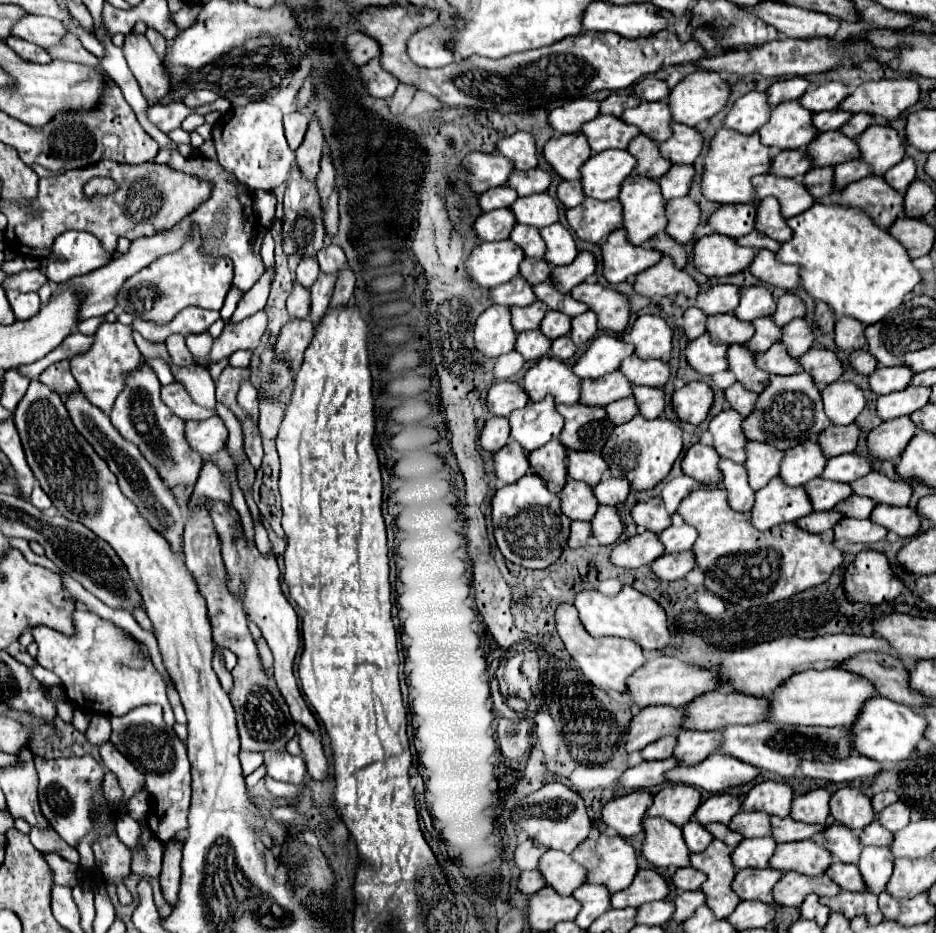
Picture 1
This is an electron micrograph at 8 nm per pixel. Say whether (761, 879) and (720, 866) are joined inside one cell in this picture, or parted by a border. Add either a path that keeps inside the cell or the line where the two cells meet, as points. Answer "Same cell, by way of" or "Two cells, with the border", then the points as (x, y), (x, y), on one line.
Two cells, with the border (736, 871), (735, 879), (732, 883), (732, 889), (733, 892), (735, 892), (735, 894), (739, 896), (740, 901)

